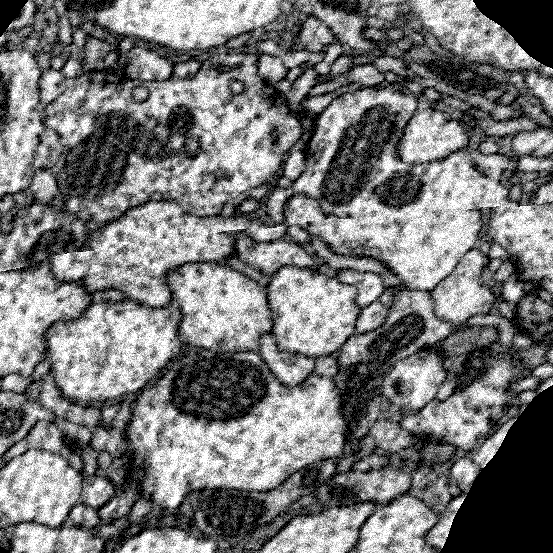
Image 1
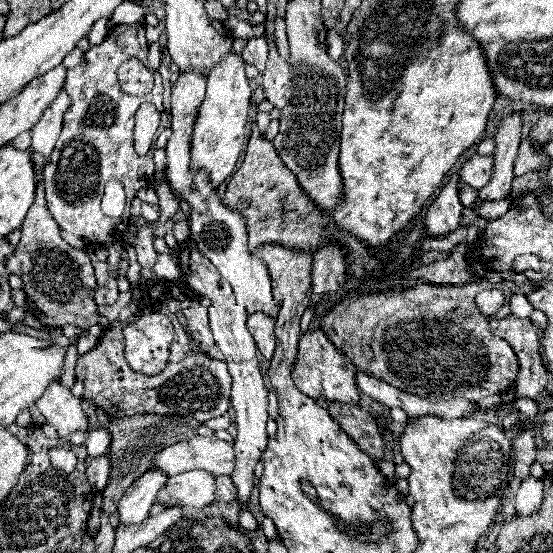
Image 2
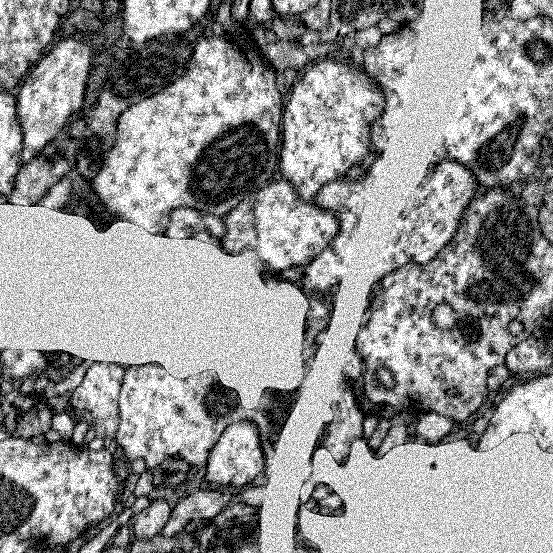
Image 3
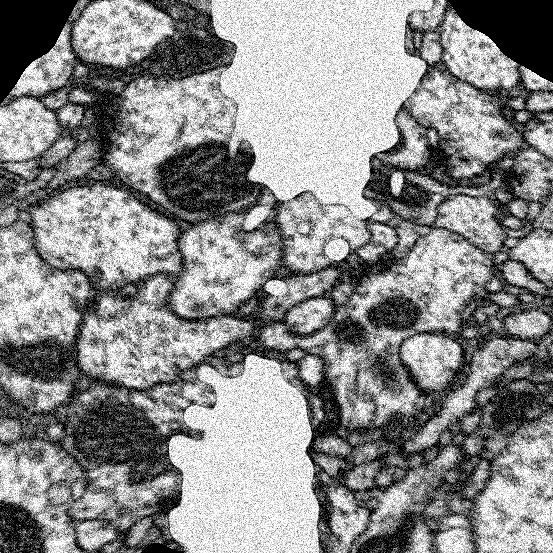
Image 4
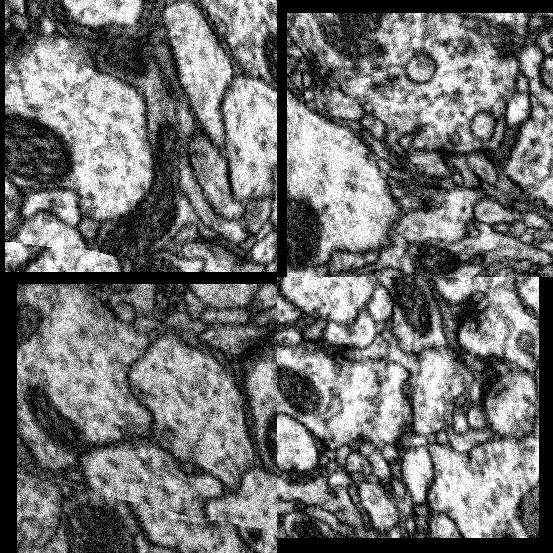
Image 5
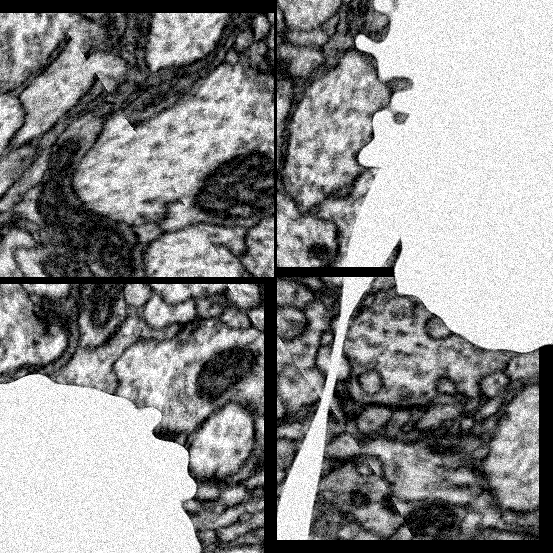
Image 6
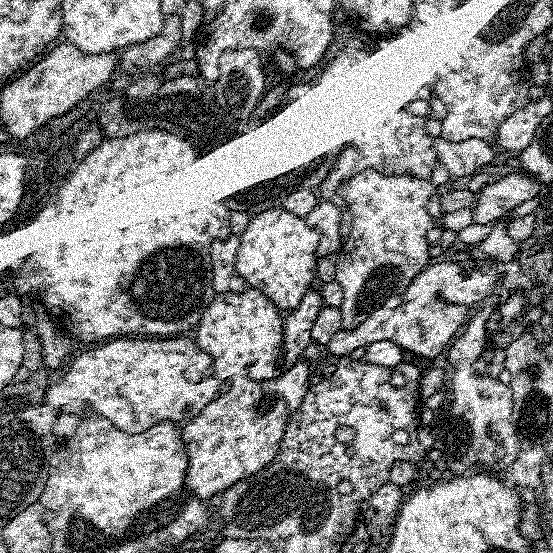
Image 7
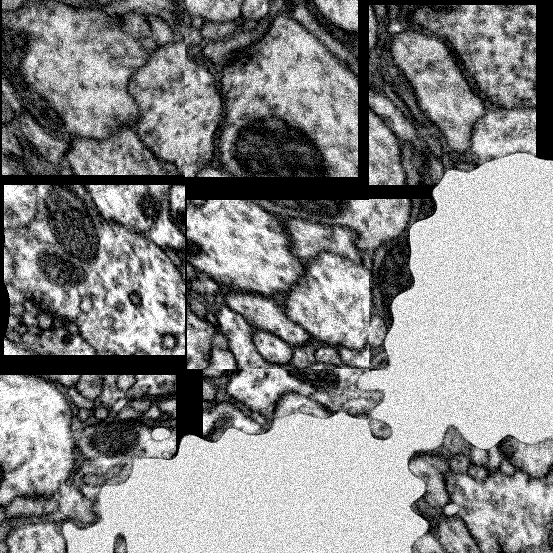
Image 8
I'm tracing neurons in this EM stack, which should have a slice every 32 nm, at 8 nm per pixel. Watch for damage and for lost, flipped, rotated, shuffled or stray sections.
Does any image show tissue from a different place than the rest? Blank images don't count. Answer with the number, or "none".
2

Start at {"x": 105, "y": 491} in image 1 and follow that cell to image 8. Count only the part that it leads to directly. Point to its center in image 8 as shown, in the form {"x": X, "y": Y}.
{"x": 257, "y": 5}

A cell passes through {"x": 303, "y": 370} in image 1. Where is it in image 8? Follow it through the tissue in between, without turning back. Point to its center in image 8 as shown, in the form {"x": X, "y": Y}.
{"x": 311, "y": 237}

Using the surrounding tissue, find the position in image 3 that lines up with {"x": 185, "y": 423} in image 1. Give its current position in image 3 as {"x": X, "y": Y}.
{"x": 235, "y": 117}

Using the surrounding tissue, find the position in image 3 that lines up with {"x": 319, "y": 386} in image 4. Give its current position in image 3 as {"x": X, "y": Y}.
{"x": 357, "y": 379}

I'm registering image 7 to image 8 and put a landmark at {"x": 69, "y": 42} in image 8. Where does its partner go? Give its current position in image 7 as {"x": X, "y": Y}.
{"x": 81, "y": 483}

